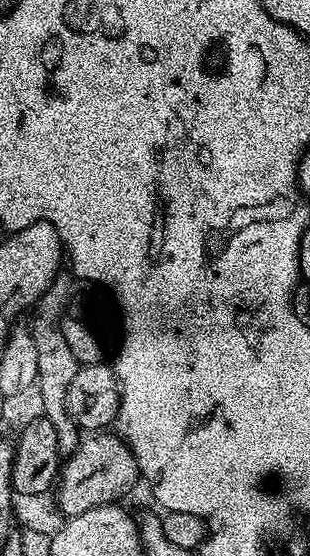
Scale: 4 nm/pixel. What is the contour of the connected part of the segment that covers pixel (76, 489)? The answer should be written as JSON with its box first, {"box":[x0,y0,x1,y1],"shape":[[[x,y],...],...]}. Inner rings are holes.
{"box":[55,431,140,517],"shape":[[[111,431],[84,436],[74,452],[62,462],[55,491],[58,510],[64,516],[76,517],[93,507],[118,502],[134,487],[136,481],[138,483],[140,475],[137,459],[122,437]]]}

